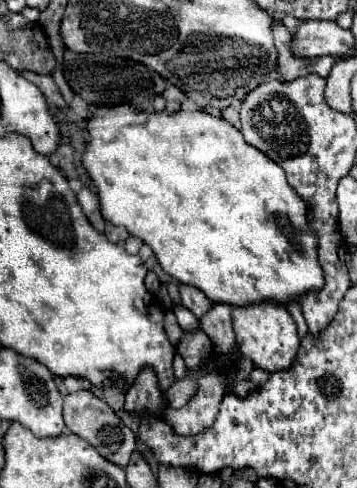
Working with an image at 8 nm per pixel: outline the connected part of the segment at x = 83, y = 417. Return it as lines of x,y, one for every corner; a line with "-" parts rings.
91,391
71,393
65,397
63,419
67,429
83,437
89,445
93,445
99,451
99,455
103,455
105,459
109,459
119,467
127,467
131,453
135,449
135,433
121,421
121,417
103,399
95,397

